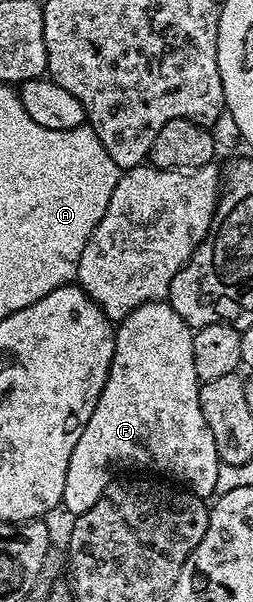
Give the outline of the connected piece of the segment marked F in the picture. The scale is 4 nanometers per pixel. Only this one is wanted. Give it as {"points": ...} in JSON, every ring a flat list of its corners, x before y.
{"points":[[168,301,159,303,144,303,134,309,133,312,123,320,120,320,115,327,115,353,111,357,111,369,107,381,103,385,103,393,99,393,99,405,95,405,95,413,91,413,91,421,87,421,87,429,83,429,83,437,79,437,74,451,71,453,71,461,67,461,67,481,63,481,63,497,61,507,70,511,70,516,76,517,87,513,95,501,107,489,107,485,118,478,122,473,157,473,162,471,174,484,180,485,184,490,191,491,200,499,208,500,214,494,215,481,218,479,221,458,215,453,215,437,211,437,211,429,207,429,207,421,203,421,203,413,199,409,199,389,201,384,197,382,195,373,195,353,193,352,194,328,186,325,183,317,175,313,175,309]]}

